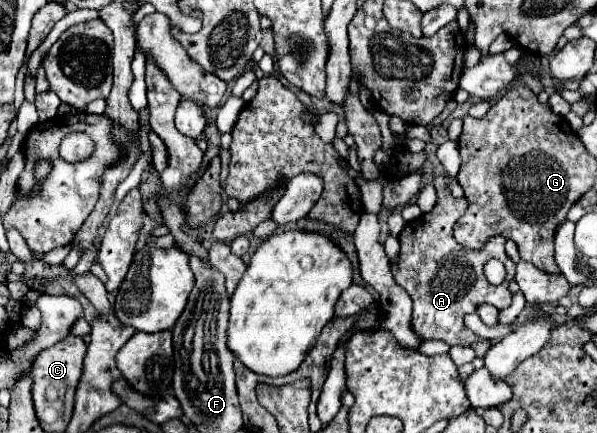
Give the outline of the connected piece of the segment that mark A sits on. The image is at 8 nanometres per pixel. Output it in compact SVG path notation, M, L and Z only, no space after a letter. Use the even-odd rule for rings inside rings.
M445 176L435 178L437 188L437 204L429 214L421 214L419 218L407 222L403 232L399 234L401 252L399 262L391 264L393 278L397 284L401 284L407 294L413 300L413 332L423 340L443 340L449 346L469 346L475 350L477 358L483 358L487 348L491 346L491 340L479 338L469 328L465 328L463 318L465 314L471 314L477 310L479 304L493 304L499 310L505 310L511 306L511 292L509 292L509 280L515 276L515 264L505 254L505 238L495 236L485 244L481 252L469 252L465 248L457 248L457 242L453 240L453 224L465 214L467 200L457 200L451 196L449 186L445 184ZM497 258L505 264L507 278L503 284L493 286L485 278L483 266L487 260Z

